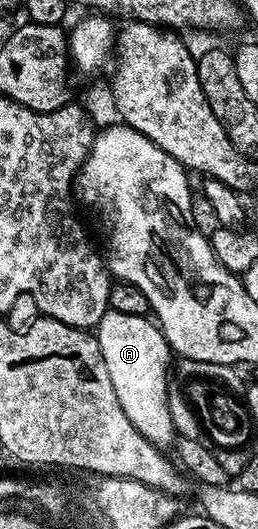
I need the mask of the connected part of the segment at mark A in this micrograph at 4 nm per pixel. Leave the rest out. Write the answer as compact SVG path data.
M105 312L103 318L99 318L95 335L99 342L99 350L103 354L103 362L107 366L107 374L111 374L111 386L115 386L115 398L119 398L119 406L123 406L123 414L127 414L127 418L131 418L131 426L135 426L135 430L139 430L139 434L143 434L143 438L147 438L147 442L151 442L155 447L165 450L174 443L175 429L173 426L173 415L169 409L171 393L169 393L169 374L171 378L171 366L169 370L169 356L171 357L171 349L169 343L165 341L165 334L160 327L149 316L136 316L135 314L119 314L118 312Z

